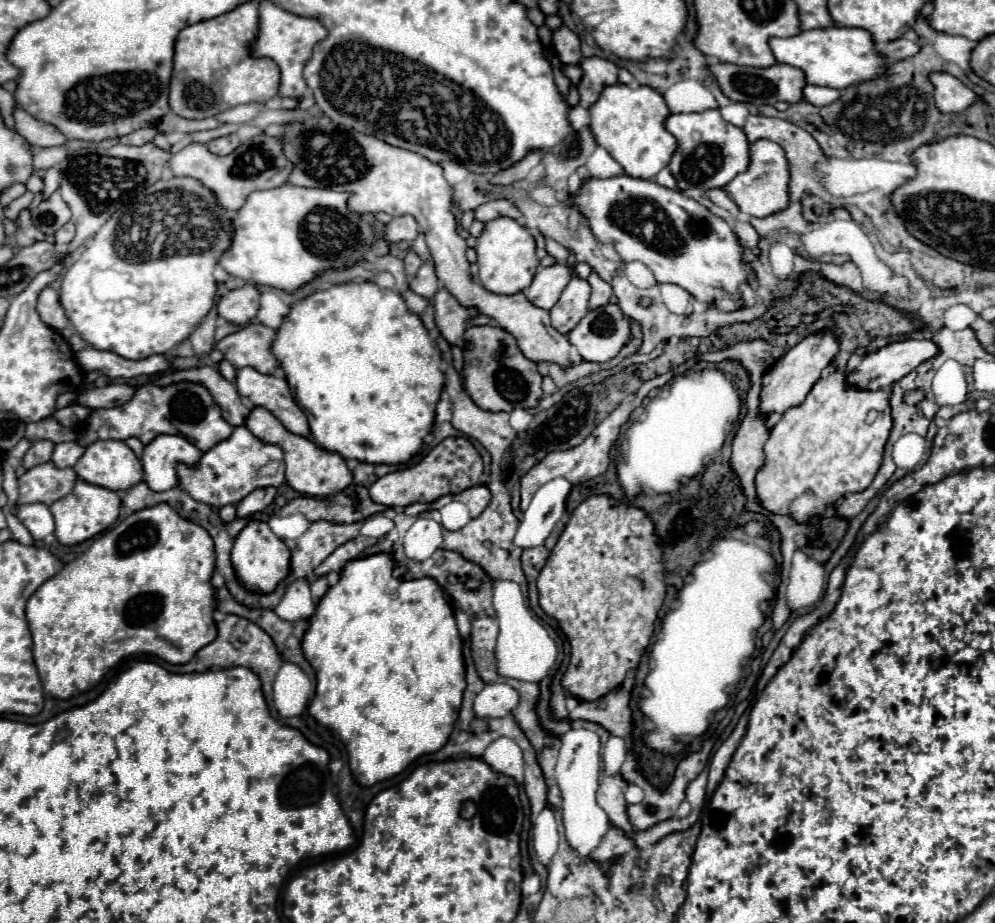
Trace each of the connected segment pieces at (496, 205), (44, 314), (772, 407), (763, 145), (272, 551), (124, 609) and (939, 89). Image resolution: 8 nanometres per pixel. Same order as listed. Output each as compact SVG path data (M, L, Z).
M492 200L492 202L486 202L482 206L478 206L474 210L474 218L480 220L482 224L490 222L490 220L496 220L496 218L502 218L502 216L508 216L508 218L514 218L514 220L520 220L520 212L516 210L516 206L508 200Z
M46 286L40 296L38 296L38 304L36 310L40 312L40 318L54 330L62 330L68 324L68 318L58 302L58 292L52 290L50 286Z
M834 330L814 332L812 336L806 336L794 348L790 348L764 376L764 386L760 394L760 412L768 416L772 412L786 412L788 408L802 404L808 392L812 390L814 382L820 378L822 370L834 360L838 350L840 350L840 338Z
M756 140L750 144L750 164L746 172L740 172L730 184L724 186L732 194L740 212L764 218L774 212L780 212L788 206L788 162L784 150L770 140Z
M250 520L234 538L232 564L238 572L240 582L246 588L254 586L258 592L272 592L276 584L288 574L288 562L290 562L290 552L286 544L270 530L268 522L264 520Z
M156 504L156 508L142 508L140 512L134 512L132 516L124 518L114 528L100 534L84 554L80 554L76 560L68 562L56 576L46 580L30 596L30 600L26 604L26 620L28 620L28 628L30 628L30 634L34 640L34 646L32 646L34 664L38 668L40 680L44 684L44 692L54 698L76 696L78 692L84 692L90 686L98 684L100 678L112 666L116 666L116 662L120 662L126 656L134 656L134 654L154 654L170 664L186 664L200 648L204 648L206 644L216 640L216 622L212 618L214 608L216 608L214 606L216 596L214 596L214 586L210 582L212 572L214 572L214 564L216 564L216 556L214 556L214 542L212 542L210 534L204 532L204 528L200 528L198 524L192 524L192 522L180 518L180 514L170 504Z
M930 74L930 80L936 88L936 104L942 112L962 112L976 100L976 94L950 74Z

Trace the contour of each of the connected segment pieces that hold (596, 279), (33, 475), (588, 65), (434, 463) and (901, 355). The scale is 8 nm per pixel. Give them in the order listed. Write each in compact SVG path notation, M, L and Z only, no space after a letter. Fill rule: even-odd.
M592 272L588 276L588 282L592 286L592 296L590 296L590 308L598 308L598 306L604 306L608 304L610 296L612 296L612 286L602 280L600 276L596 276L596 272Z
M52 462L38 464L38 466L26 470L18 478L20 492L18 492L16 506L28 504L28 502L42 502L42 504L50 506L52 502L70 494L76 480L78 480L78 476L72 468L60 470Z
M584 58L580 66L584 68L584 76L578 84L580 106L588 108L598 100L606 86L618 82L618 66L604 58Z
M446 438L438 446L434 446L420 462L414 466L390 472L376 480L370 488L370 496L374 502L396 508L396 506L408 506L414 502L434 502L436 498L444 494L458 494L466 488L478 486L480 476L484 472L482 458L478 450L472 446L468 438Z
M908 338L902 342L890 342L888 346L868 354L862 360L862 364L850 372L848 382L858 388L864 388L864 390L886 388L886 386L892 386L894 382L898 382L900 378L904 378L908 372L912 372L916 366L920 366L924 360L930 360L936 354L938 354L938 346L930 338Z

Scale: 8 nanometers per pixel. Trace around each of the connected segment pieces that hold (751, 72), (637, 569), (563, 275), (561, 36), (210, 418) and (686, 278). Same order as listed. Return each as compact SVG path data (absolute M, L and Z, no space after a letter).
M714 62L708 66L710 72L716 76L720 90L734 102L750 102L756 106L762 104L776 104L776 102L800 102L802 88L806 84L802 70L786 66L786 64L772 64L768 68L752 68L752 66L738 66L728 62Z
M600 494L600 496L590 496L588 500L584 500L572 514L570 514L570 520L564 528L564 532L560 534L560 540L558 544L552 548L550 552L550 558L548 558L548 564L542 568L538 580L538 594L540 594L540 606L542 610L556 618L560 628L564 630L564 634L568 636L570 644L572 644L572 658L570 658L570 664L568 664L568 670L564 674L564 680L562 680L562 686L568 690L568 694L580 698L580 700L598 700L600 696L608 694L612 688L620 686L626 678L626 672L630 668L636 668L650 638L652 638L652 632L654 632L654 622L658 618L658 610L664 602L664 596L666 596L666 582L664 582L664 564L662 564L662 546L660 546L660 536L656 532L656 526L654 526L654 520L638 506L630 506L630 504L624 504L624 502L618 502L616 498L608 496L608 494Z
M554 264L548 268L538 268L532 284L524 290L526 298L538 308L552 310L570 282L572 270L566 264Z
M560 26L558 30L554 30L552 32L552 46L554 46L560 62L564 62L564 64L580 64L580 60L582 60L580 40L570 28Z
M144 384L136 390L134 398L118 408L100 408L92 412L92 416L84 422L86 436L78 440L78 444L88 446L96 440L126 440L130 436L136 436L142 440L142 444L148 444L158 434L182 434L186 436L198 450L206 452L216 442L226 440L232 434L232 426L222 418L218 404L210 396L210 392L200 384L184 384L184 386L172 386L166 392L170 398L164 402L164 388L158 388L154 384Z
M612 176L612 178L588 178L580 184L576 192L570 194L570 204L588 220L588 226L598 242L614 246L622 262L642 262L646 264L660 284L670 282L688 290L696 300L714 302L718 298L732 298L742 304L738 284L748 280L742 248L730 226L714 216L700 202L684 196L678 190L668 190L654 180L640 180L632 176Z

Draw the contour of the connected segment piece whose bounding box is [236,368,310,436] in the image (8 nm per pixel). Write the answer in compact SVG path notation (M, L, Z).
M240 368L236 372L236 388L242 398L272 412L290 432L310 436L308 420L294 402L284 374L262 374L254 368Z

